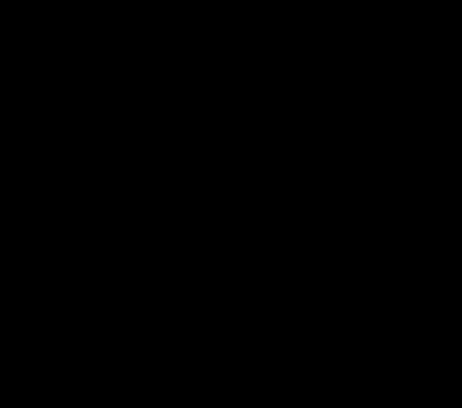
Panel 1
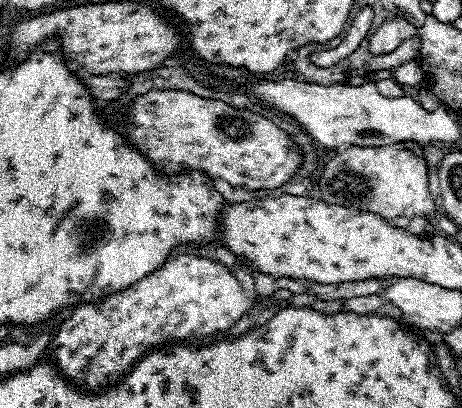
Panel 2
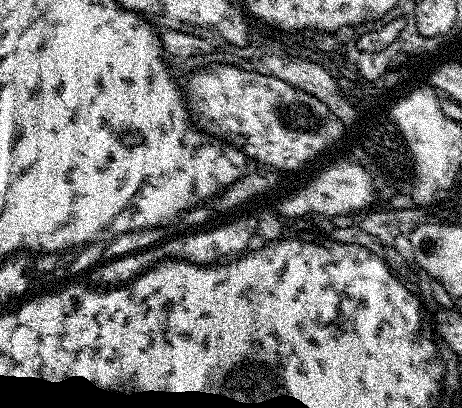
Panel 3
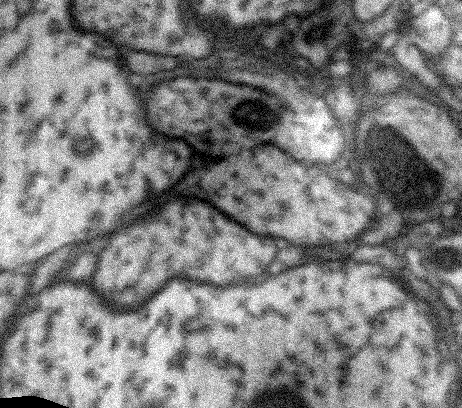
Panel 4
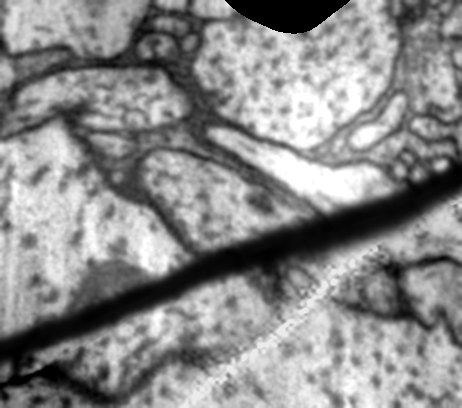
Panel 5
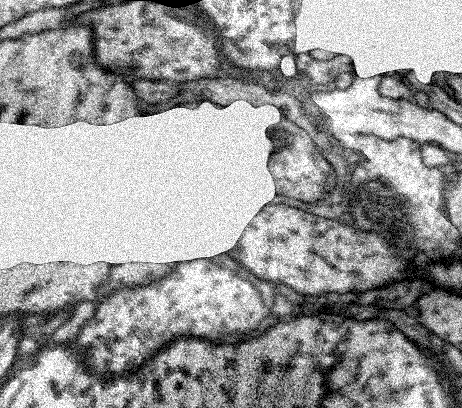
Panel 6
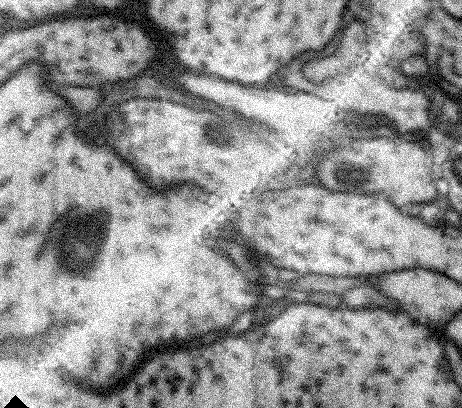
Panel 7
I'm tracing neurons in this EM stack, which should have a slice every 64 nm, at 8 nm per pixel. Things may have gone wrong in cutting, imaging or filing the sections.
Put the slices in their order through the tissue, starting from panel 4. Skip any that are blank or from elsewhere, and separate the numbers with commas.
4, 3, 6, 2, 7, 5

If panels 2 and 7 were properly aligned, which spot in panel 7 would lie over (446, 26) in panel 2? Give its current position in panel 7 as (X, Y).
(454, 16)

